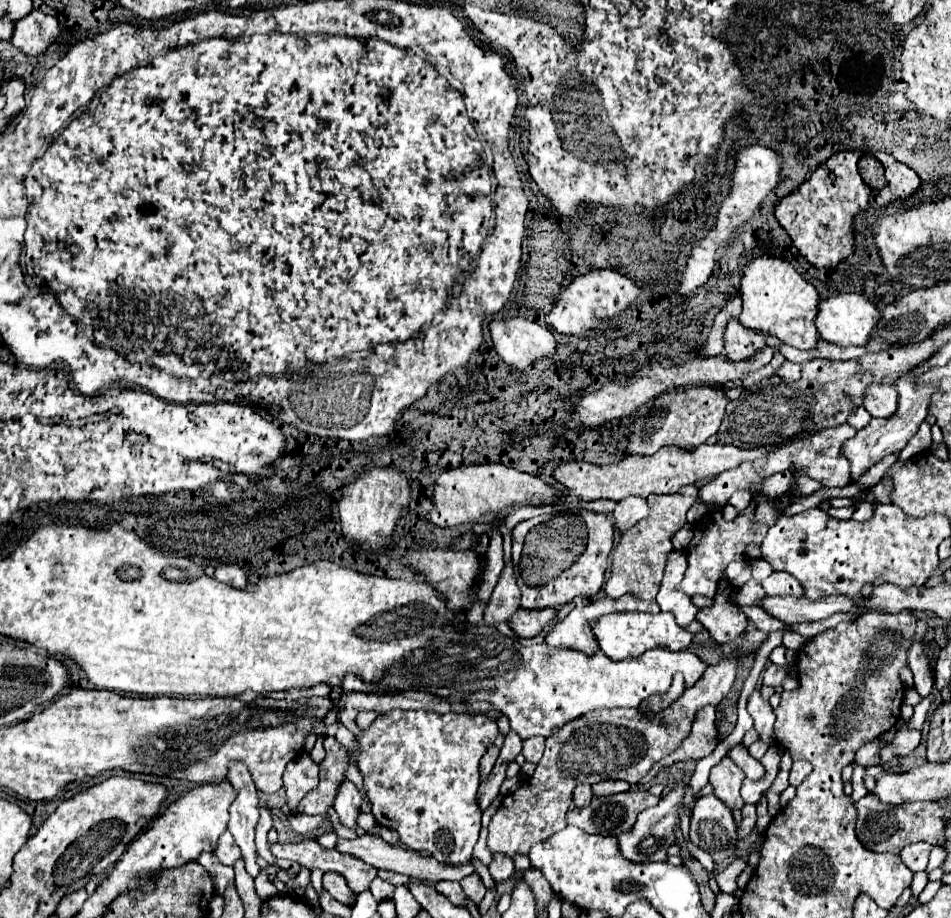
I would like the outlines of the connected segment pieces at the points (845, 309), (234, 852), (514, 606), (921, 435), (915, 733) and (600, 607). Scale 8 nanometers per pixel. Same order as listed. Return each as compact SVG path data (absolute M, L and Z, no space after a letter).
M836 294L826 300L818 302L818 316L816 316L816 330L820 338L834 342L838 346L864 346L870 338L870 332L876 328L880 320L880 312L874 304L870 304L860 294Z
M226 830L222 836L220 836L220 842L216 844L216 850L212 852L222 864L226 866L232 866L238 858L240 858L240 848L236 846L230 830Z
M512 562L504 564L504 570L498 578L498 584L492 592L492 602L484 610L484 622L488 626L496 622L508 622L508 618L520 608L520 590L516 586L516 576Z
M924 422L922 426L920 426L920 430L916 432L916 436L908 442L908 446L900 452L900 460L902 462L906 462L906 460L910 460L912 456L916 456L916 454L920 454L922 450L928 450L932 446L932 434L930 434L930 424L928 422Z
M900 720L900 722L896 724L896 734L894 734L890 746L886 746L880 756L882 756L884 762L890 760L890 758L894 758L894 756L906 756L906 754L910 754L918 744L920 744L920 730L914 730L914 728L910 728L904 720Z
M626 594L618 600L612 598L600 598L594 602L588 602L586 606L574 608L562 622L558 622L552 632L546 636L548 646L552 648L574 648L584 652L586 656L594 654L598 650L598 642L594 634L590 632L588 622L594 618L600 618L610 612L660 612L658 604L636 600L632 594Z

